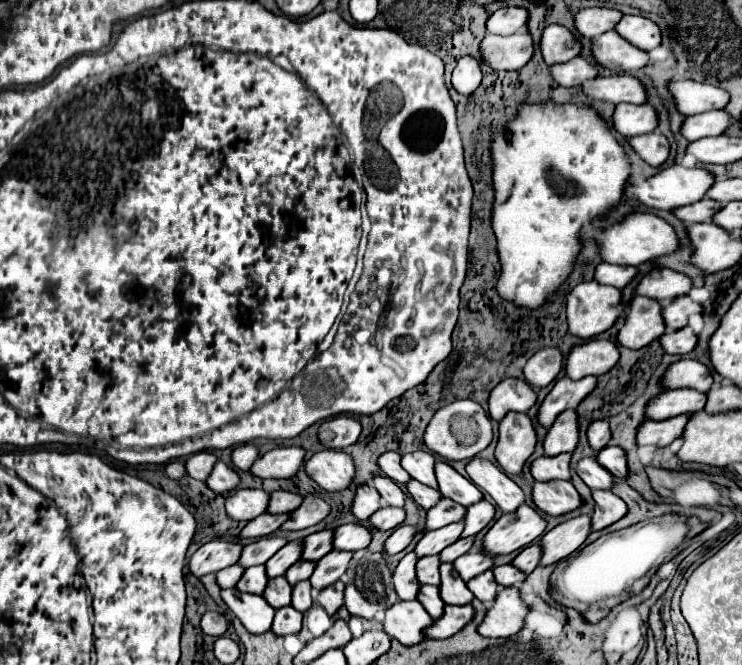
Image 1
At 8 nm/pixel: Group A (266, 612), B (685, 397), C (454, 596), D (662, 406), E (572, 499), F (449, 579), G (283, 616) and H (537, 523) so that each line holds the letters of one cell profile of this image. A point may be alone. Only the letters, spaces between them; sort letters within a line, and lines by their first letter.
A
B D
C F
E
G
H

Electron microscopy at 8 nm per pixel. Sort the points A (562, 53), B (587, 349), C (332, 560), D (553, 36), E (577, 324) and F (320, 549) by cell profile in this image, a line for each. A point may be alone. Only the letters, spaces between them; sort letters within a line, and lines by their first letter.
A D
B
C
E
F

